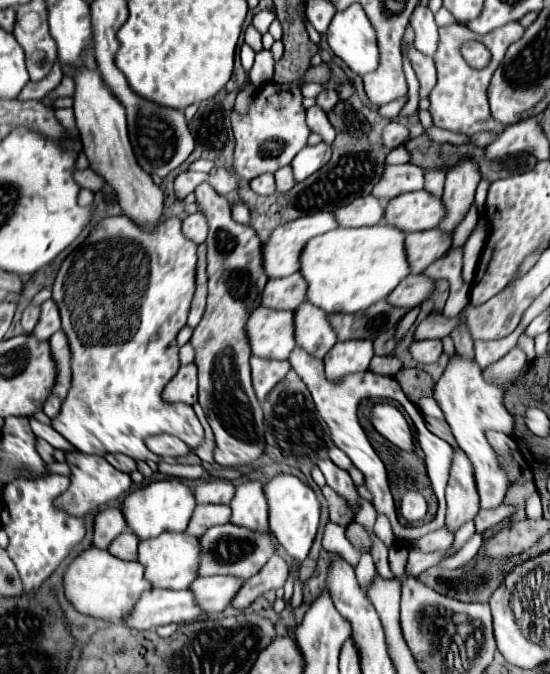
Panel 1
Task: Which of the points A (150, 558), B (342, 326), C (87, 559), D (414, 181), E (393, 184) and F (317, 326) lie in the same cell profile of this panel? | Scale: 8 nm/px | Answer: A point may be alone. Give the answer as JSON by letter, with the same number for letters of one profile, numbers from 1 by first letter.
{"A":1,"B":2,"C":3,"D":4,"E":4,"F":5}

